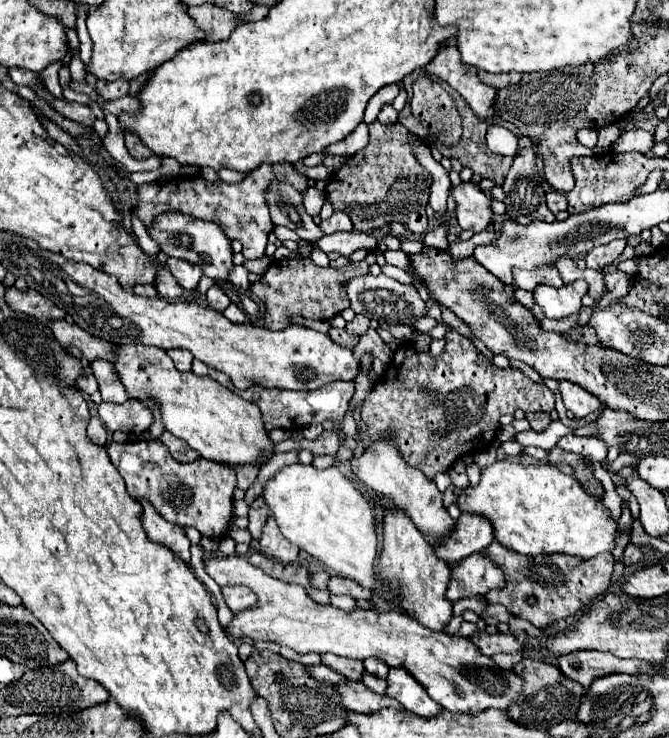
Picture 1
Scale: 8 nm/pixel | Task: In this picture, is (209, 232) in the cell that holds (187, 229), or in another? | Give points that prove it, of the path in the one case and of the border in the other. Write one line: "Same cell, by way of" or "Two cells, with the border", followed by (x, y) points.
Same cell, by way of (198, 230)

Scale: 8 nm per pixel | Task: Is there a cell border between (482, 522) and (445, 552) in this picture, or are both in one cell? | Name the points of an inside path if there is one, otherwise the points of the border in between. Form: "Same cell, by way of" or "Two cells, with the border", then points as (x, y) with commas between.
Same cell, by way of (480, 541)

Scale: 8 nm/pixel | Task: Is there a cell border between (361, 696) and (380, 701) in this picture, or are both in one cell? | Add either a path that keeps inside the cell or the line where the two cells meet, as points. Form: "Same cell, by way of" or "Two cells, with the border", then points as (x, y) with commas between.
Same cell, by way of (371, 700)

